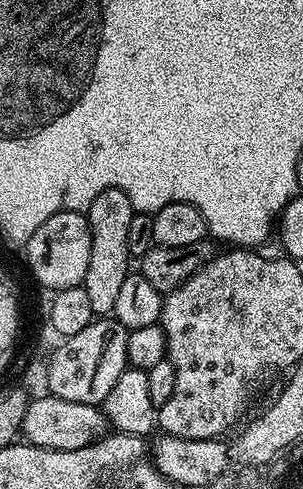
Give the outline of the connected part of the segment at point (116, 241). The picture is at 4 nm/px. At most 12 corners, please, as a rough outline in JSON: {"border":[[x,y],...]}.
{"border":[[112,187],[87,212],[91,261],[84,289],[94,316],[108,316],[131,274],[134,215]]}

